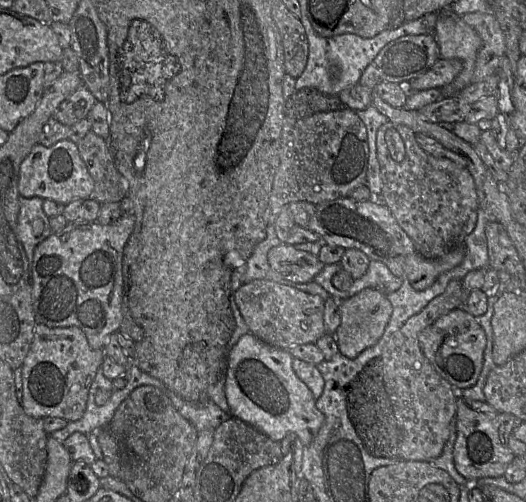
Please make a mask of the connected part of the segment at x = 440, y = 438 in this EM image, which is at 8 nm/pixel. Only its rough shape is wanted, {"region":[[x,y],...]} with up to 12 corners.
{"region":[[462,282],[408,318],[380,358],[401,430],[399,456],[441,455],[458,391],[419,335],[463,308]]}

